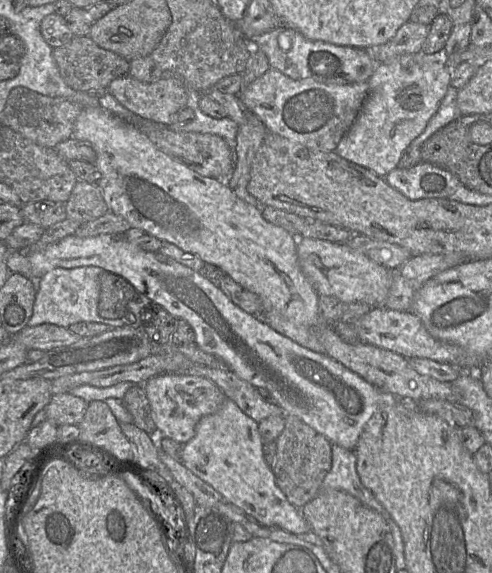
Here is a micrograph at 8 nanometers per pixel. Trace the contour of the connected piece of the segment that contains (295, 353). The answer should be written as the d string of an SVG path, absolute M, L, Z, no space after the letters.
M75 234L68 235L65 238L61 239L60 241L53 243L49 246L47 246L45 249L40 251L30 251L27 253L27 257L29 259L30 265L31 265L31 279L38 280L40 279L44 274L46 274L48 271L53 270L55 268L77 268L77 267L83 267L83 266L98 266L102 269L112 272L114 274L117 274L119 276L122 276L125 278L129 283L131 283L136 291L138 293L142 293L146 295L152 302L162 306L165 310L167 310L172 316L174 316L176 319L183 319L185 320L194 330L195 332L195 344L206 353L210 353L217 358L219 358L232 372L234 372L239 378L241 378L244 381L247 381L251 385L253 385L255 388L265 388L267 389L274 399L276 400L276 404L281 407L281 409L284 411L285 414L291 414L296 417L298 417L300 420L302 420L304 423L312 427L314 430L316 430L318 433L322 434L326 439L330 441L332 444L337 444L345 449L348 450L354 450L358 439L366 425L366 423L369 421L369 419L373 416L375 411L377 410L378 406L380 404L394 404L397 401L401 402L410 402L410 401L404 401L399 400L397 397L395 397L391 393L387 393L384 391L381 391L377 387L375 387L373 384L370 384L366 380L364 380L362 377L360 377L357 373L351 371L347 367L345 367L342 363L336 361L335 359L332 359L331 357L322 354L314 352L310 349L307 349L295 341L291 340L290 338L278 333L273 328L271 328L267 323L262 321L260 318L251 315L245 311L243 311L241 308L239 308L237 305L235 305L232 300L213 282L211 282L208 278L206 278L204 275L202 275L200 272L194 271L191 268L175 261L174 259L167 257L163 255L162 253L158 252L148 252L141 249L136 244L130 242L126 239L125 236L117 236L117 235L109 235L109 234L102 234L94 237L79 237Z

